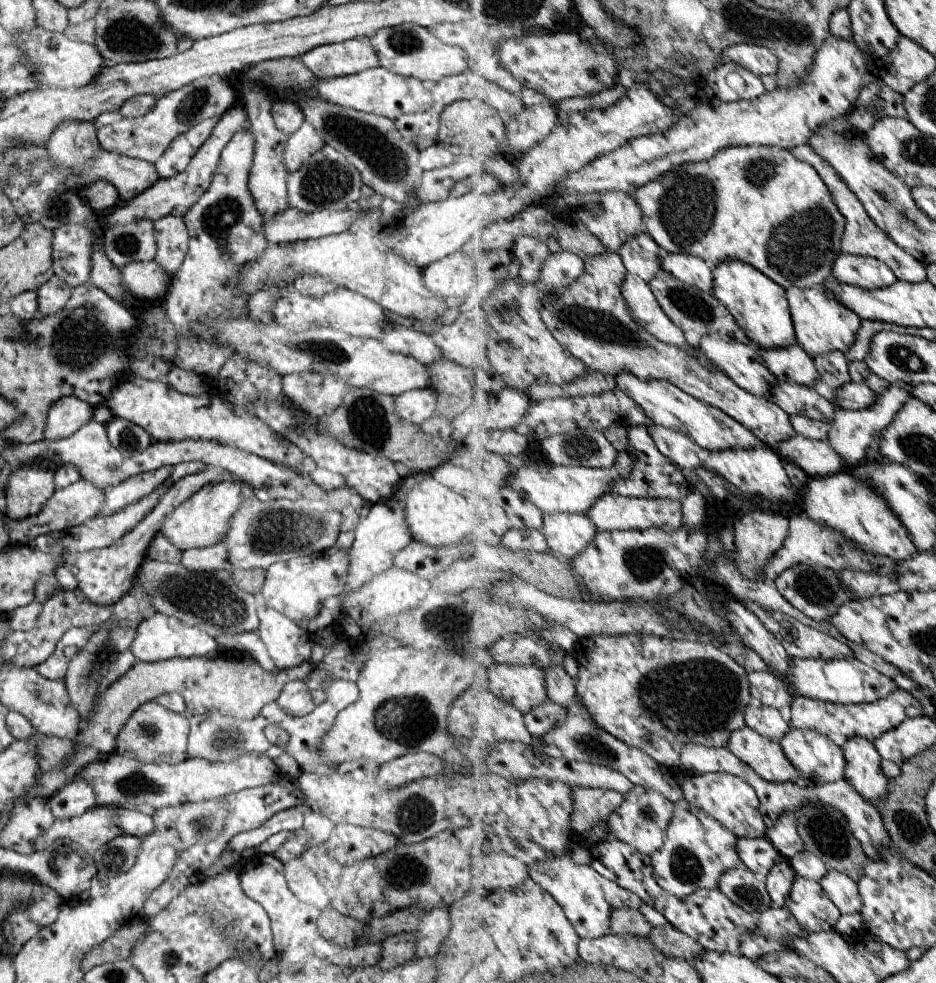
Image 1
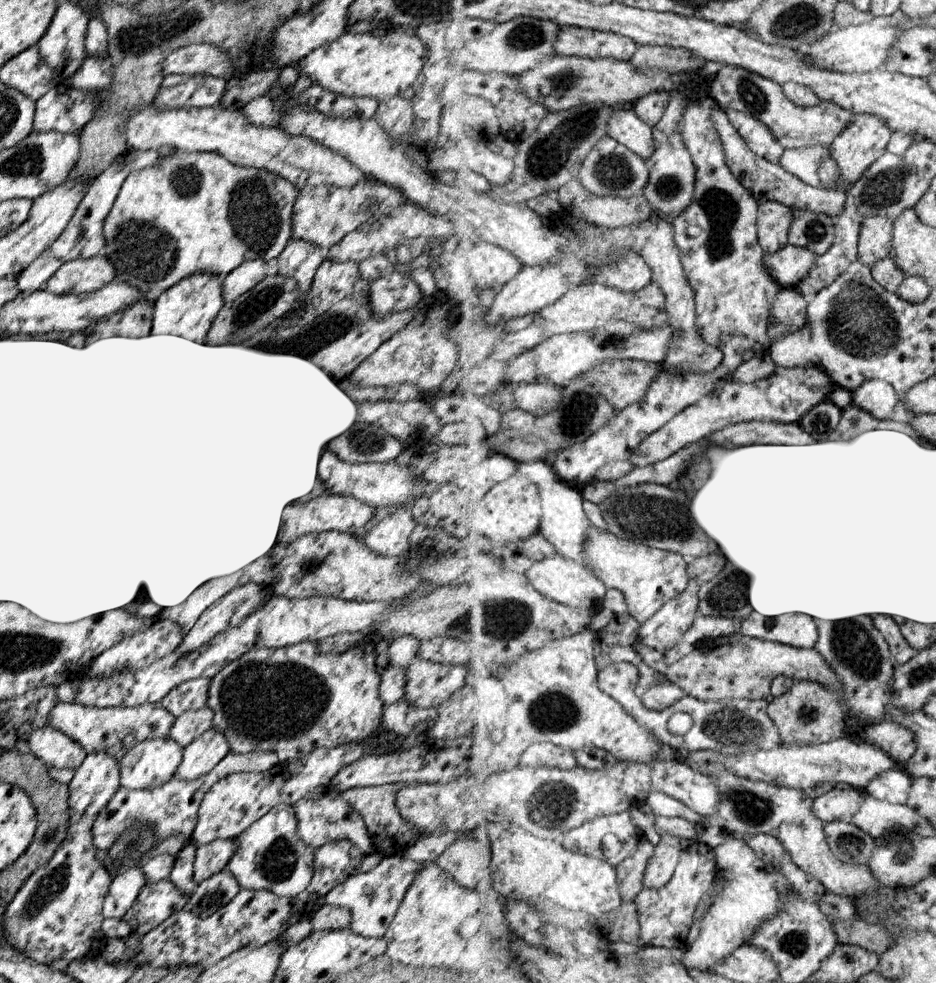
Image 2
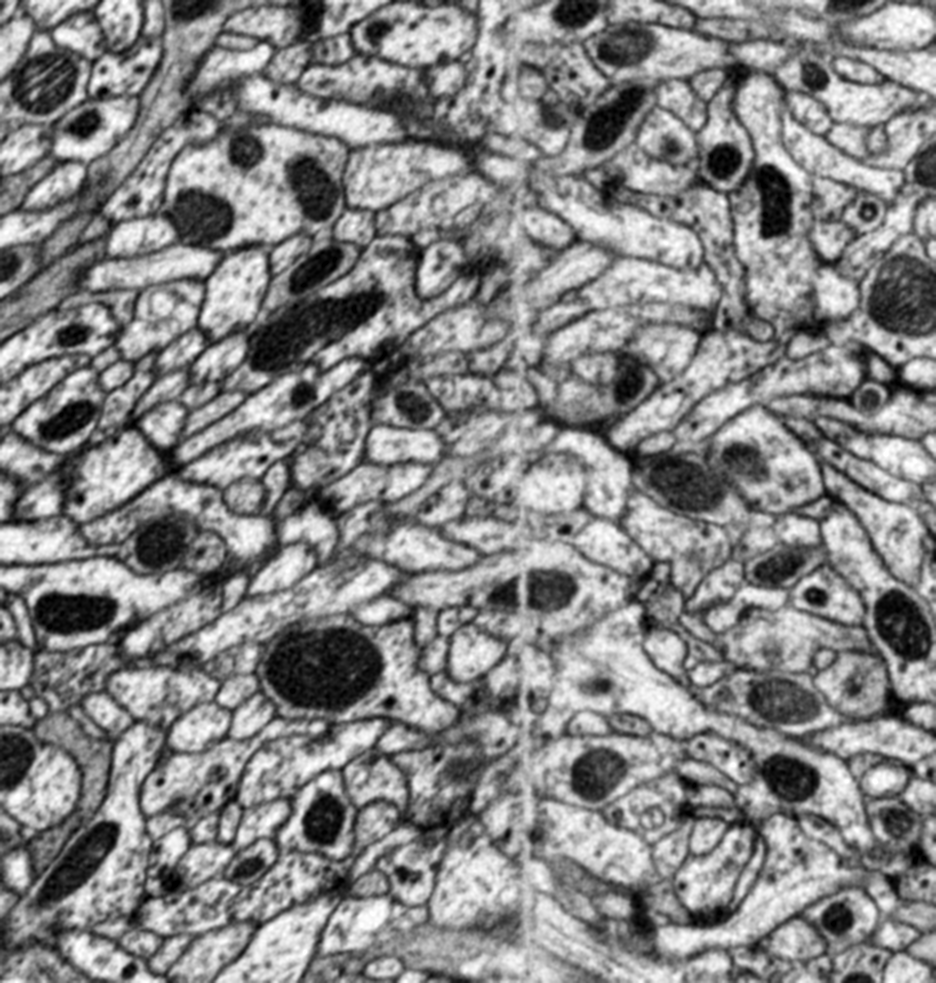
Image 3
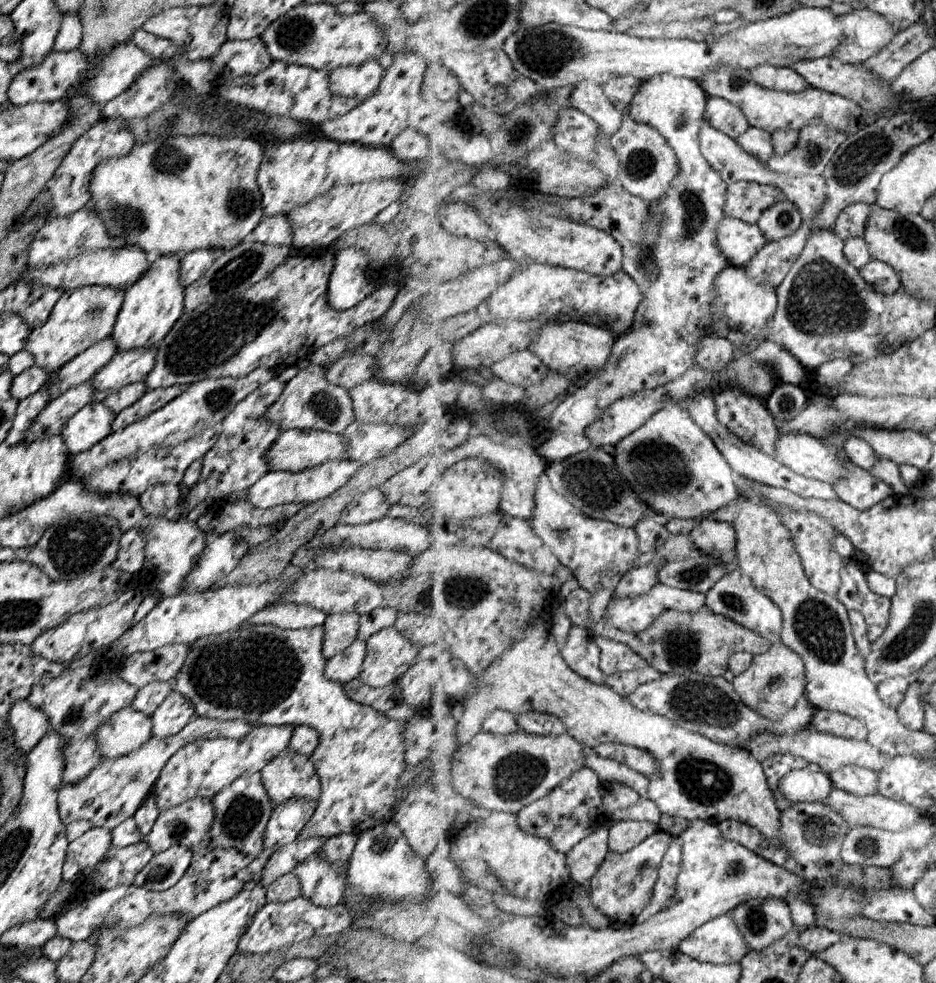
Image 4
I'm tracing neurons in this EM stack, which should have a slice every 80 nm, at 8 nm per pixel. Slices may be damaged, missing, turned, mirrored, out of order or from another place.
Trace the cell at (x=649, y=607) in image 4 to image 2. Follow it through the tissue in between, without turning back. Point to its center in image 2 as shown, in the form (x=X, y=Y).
(x=705, y=626)

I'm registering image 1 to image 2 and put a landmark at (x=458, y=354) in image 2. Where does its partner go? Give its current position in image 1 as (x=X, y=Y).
(x=487, y=358)

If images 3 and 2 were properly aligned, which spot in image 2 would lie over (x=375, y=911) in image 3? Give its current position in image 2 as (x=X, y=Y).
(x=335, y=944)

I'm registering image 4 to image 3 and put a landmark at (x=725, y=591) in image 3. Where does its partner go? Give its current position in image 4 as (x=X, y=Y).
(x=641, y=594)

